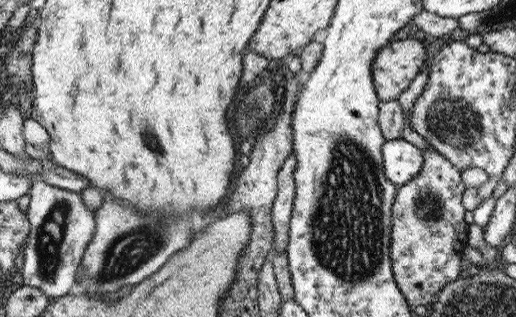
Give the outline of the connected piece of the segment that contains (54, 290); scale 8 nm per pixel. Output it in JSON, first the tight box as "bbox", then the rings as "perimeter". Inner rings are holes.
{"bbox":[23,181,96,299],"perimeter":[[[34,181],[29,195],[27,214],[31,231],[30,240],[24,248],[23,285],[40,289],[46,297],[56,299],[76,291],[76,271],[86,246],[94,236],[96,217],[82,201],[81,193],[58,189],[44,181]]]}

